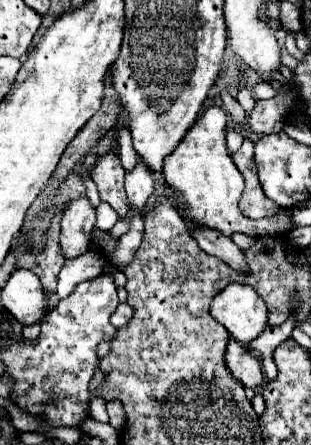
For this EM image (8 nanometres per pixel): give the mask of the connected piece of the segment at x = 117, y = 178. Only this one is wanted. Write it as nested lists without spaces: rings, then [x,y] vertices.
[[[112,149],[104,153],[94,167],[94,183],[98,185],[100,199],[110,203],[112,209],[124,217],[130,211],[130,203],[124,191],[124,167],[120,163],[120,151]]]

